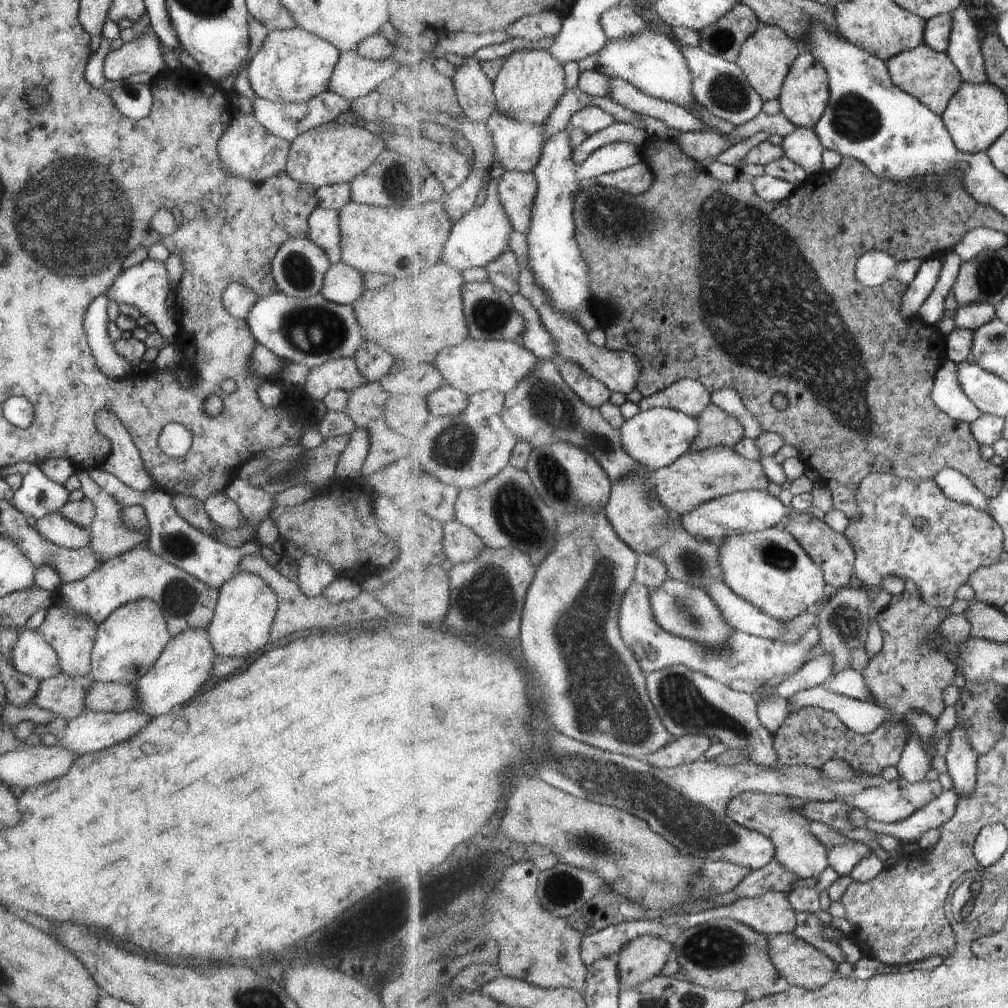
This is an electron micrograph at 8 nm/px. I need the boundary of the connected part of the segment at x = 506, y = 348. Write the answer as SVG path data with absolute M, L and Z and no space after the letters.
M471 336L460 344L447 348L435 360L435 366L445 374L445 380L459 390L465 390L469 396L488 390L501 391L504 395L512 393L528 374L531 374L538 362L528 348L513 340L481 340Z

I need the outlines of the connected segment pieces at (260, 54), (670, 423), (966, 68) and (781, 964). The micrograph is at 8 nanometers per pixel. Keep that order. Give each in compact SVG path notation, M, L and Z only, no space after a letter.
M297 26L277 29L268 31L244 72L255 97L280 103L300 103L327 88L339 53L327 40Z
M667 407L642 410L636 417L626 420L621 428L624 449L651 472L671 466L684 454L691 452L701 431L702 426L697 417Z
M959 7L952 12L953 24L950 34L949 55L968 83L985 84L989 77L986 71L983 44L969 12Z
M774 935L769 937L770 957L773 964L780 972L780 976L786 980L791 987L807 988L817 990L829 984L839 976L837 963L829 958L819 947L805 939L797 938L797 935Z

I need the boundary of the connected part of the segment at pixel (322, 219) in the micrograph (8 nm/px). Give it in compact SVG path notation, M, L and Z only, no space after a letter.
M316 206L308 216L308 233L305 236L325 252L329 264L339 262L338 211Z

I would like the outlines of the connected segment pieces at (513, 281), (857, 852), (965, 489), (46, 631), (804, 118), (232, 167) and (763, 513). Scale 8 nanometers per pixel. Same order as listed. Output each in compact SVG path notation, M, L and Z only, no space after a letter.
M511 249L506 250L501 257L489 263L485 268L489 273L489 281L496 287L512 295L520 292L522 268L517 255Z
M851 841L844 845L827 849L829 864L840 874L848 877L855 867L867 858L871 849L867 844L859 841Z
M944 468L934 478L937 484L957 502L968 504L987 513L990 497L988 497L970 478L955 469Z
M49 604L45 608L44 619L36 628L36 631L55 651L61 673L72 677L84 677L90 669L90 654L93 636L96 634L96 626L97 624L84 614Z
M801 53L792 64L792 70L784 82L782 95L779 98L781 112L798 127L813 129L824 116L829 100L831 93L828 71L811 53Z
M234 111L216 144L223 170L229 175L254 183L260 183L284 170L289 145L289 141L267 132L251 113L241 111Z
M739 491L698 506L684 514L680 522L689 534L707 539L720 547L726 541L727 534L758 533L773 528L790 512L789 506L785 506L779 497L771 496L767 491Z

